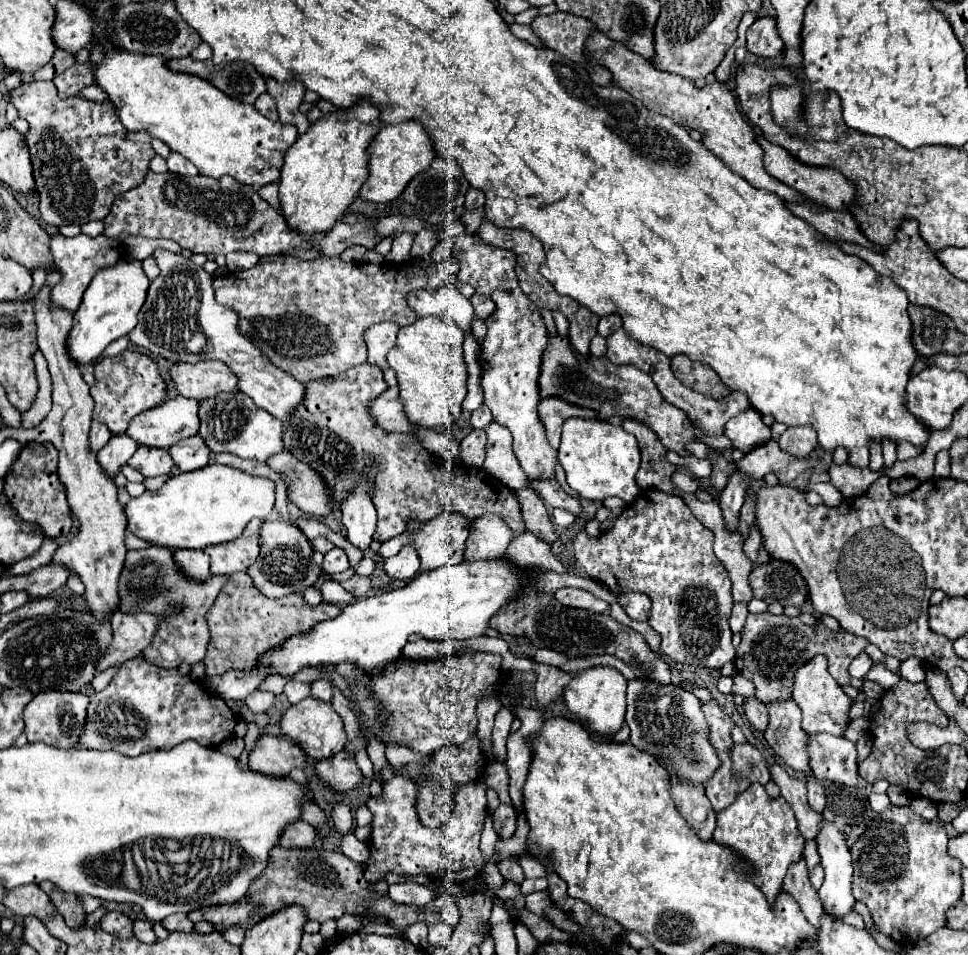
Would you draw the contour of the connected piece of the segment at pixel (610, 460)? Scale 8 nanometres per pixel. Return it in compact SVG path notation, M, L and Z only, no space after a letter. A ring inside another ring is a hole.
M567 419L563 425L559 461L565 467L569 487L585 499L601 501L615 495L625 503L631 503L631 499L639 493L635 475L641 467L641 449L635 435L623 431L623 427L597 419Z

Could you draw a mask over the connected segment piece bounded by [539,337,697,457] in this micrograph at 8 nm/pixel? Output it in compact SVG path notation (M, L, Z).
M563 337L549 339L549 345L543 355L541 379L539 379L541 397L555 395L567 399L579 407L589 407L599 411L601 419L609 419L611 415L619 417L633 417L647 423L661 439L667 449L677 451L681 457L687 457L689 451L685 449L687 443L697 441L695 429L683 409L667 403L659 389L655 387L651 375L633 367L633 365L613 365L607 357L591 357L589 361L581 363L571 351L571 345Z

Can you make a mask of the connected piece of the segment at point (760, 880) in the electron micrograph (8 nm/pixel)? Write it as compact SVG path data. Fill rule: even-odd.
M751 783L735 797L727 809L717 813L713 839L735 849L735 853L743 855L743 859L753 865L755 873L751 879L767 895L769 901L773 901L781 891L783 875L787 873L789 863L799 861L805 845L805 839L797 831L797 821L791 807L787 807L787 801L783 797L771 799L761 783Z

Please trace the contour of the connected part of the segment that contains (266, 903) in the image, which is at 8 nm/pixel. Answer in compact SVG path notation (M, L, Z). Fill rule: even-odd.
M275 847L271 851L269 867L267 871L255 879L255 883L249 887L247 897L235 905L223 905L223 907L205 907L203 911L189 913L189 919L193 923L197 921L209 921L217 927L217 931L223 931L229 925L243 925L245 929L253 927L257 921L265 919L267 915L279 911L287 905L303 905L307 909L307 917L311 921L327 921L327 919L339 919L345 913L363 913L365 909L373 909L377 915L385 915L391 919L391 923L405 931L407 925L415 921L425 921L427 925L433 921L441 921L441 915L435 913L419 913L419 907L415 905L397 905L389 897L373 901L367 891L367 881L363 877L363 869L359 863L347 859L343 853L337 851L287 851L283 847Z

